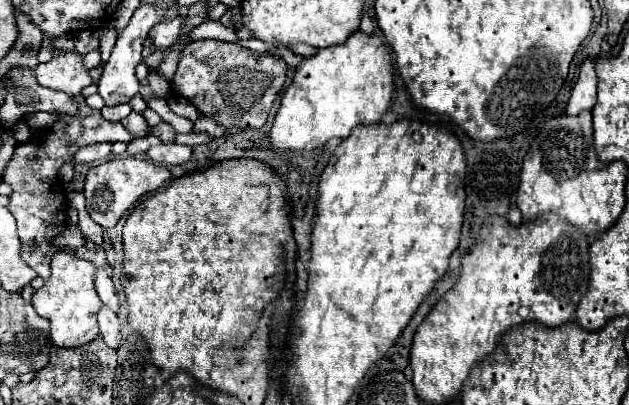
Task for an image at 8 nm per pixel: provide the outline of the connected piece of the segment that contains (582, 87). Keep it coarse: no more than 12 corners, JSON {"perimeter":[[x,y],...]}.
{"perimeter":[[595,56],[585,58],[571,90],[567,114],[591,110],[597,102]]}

